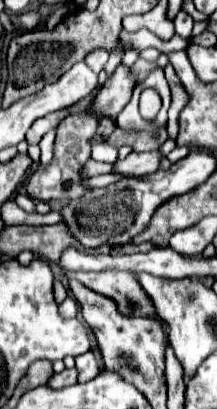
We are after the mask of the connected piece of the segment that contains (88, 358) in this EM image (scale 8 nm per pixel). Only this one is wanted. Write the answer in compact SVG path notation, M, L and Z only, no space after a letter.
M91 351L75 357L75 367L79 373L77 383L87 383L87 381L95 379L95 375L99 375L99 365L97 365L97 359Z

